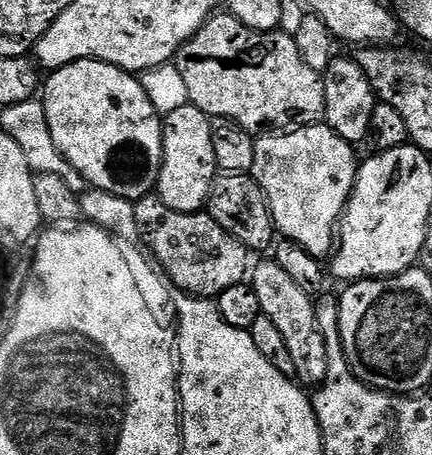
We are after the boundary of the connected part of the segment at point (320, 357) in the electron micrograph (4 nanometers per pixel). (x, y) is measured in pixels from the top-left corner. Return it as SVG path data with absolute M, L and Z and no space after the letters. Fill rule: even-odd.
M274 260L254 263L249 274L249 285L257 292L257 301L261 304L261 312L273 320L273 325L280 330L293 355L293 364L297 368L297 379L304 387L318 388L325 380L331 365L327 359L327 345L319 332L315 302L312 295L302 290L297 283L281 269L281 264Z

